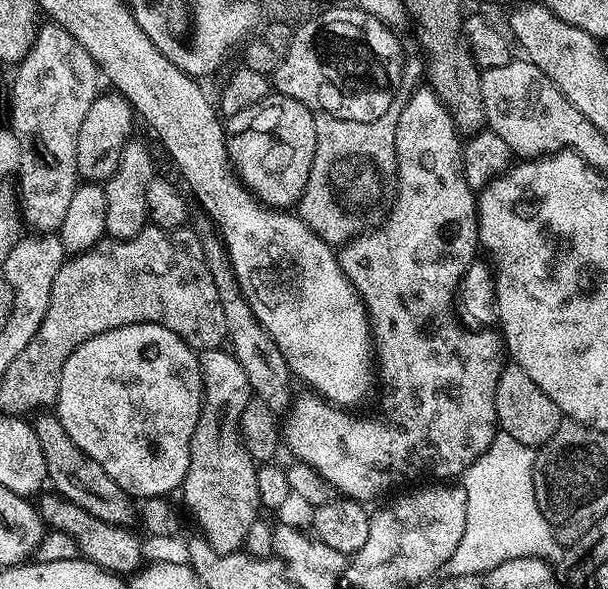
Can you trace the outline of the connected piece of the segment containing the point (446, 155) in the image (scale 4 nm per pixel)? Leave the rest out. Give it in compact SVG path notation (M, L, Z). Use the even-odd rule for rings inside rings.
M419 86L404 105L404 113L400 113L400 121L396 125L396 161L398 162L396 184L398 183L398 192L394 195L394 204L391 205L386 220L375 231L370 231L367 235L362 235L363 233L355 234L354 238L341 248L342 253L340 251L342 272L346 275L346 280L354 287L354 290L358 292L358 297L363 306L366 307L366 318L369 320L369 330L372 334L372 351L376 356L376 379L377 382L378 379L382 382L382 395L386 398L386 419L390 424L368 424L360 417L349 415L346 412L349 410L327 401L321 395L308 393L310 395L302 395L299 399L297 396L291 402L284 415L286 424L282 423L280 427L280 435L284 440L285 450L287 447L294 454L291 456L297 462L312 465L312 469L316 469L316 473L320 473L320 477L328 480L331 488L339 496L347 499L355 501L374 499L377 495L384 494L389 487L404 482L405 479L422 479L425 475L431 475L429 478L434 481L450 481L455 477L461 477L474 464L475 459L479 459L486 452L488 445L492 445L495 434L499 430L498 418L496 417L496 381L500 381L500 373L504 366L502 336L494 329L475 329L463 322L456 314L458 283L462 279L463 273L468 269L468 265L475 262L477 255L474 254L480 251L476 192L471 189L466 178L462 176L462 149L463 144L460 142L458 130L454 128L454 122L445 105L440 102L436 93L431 91L429 86Z

